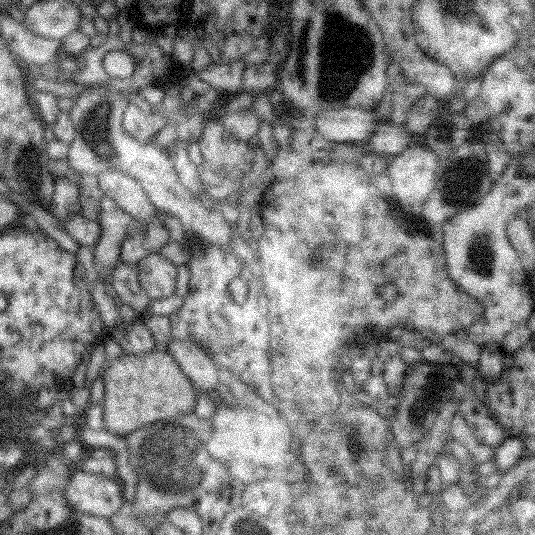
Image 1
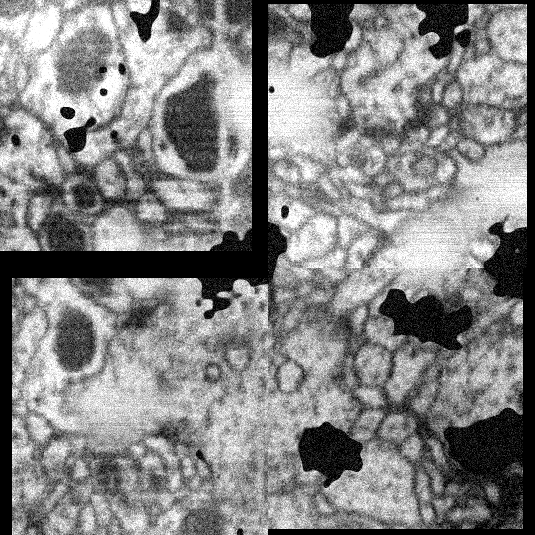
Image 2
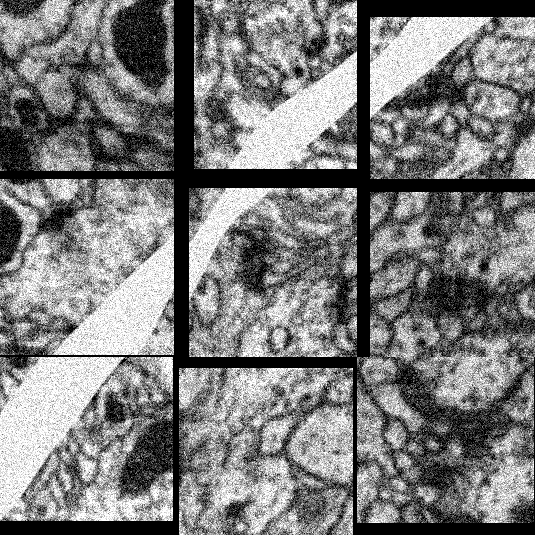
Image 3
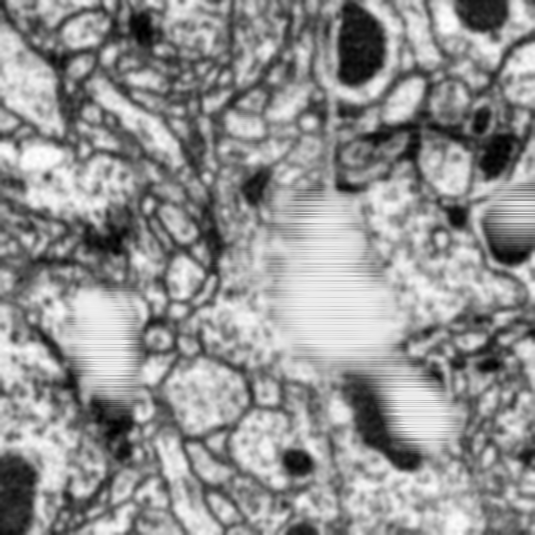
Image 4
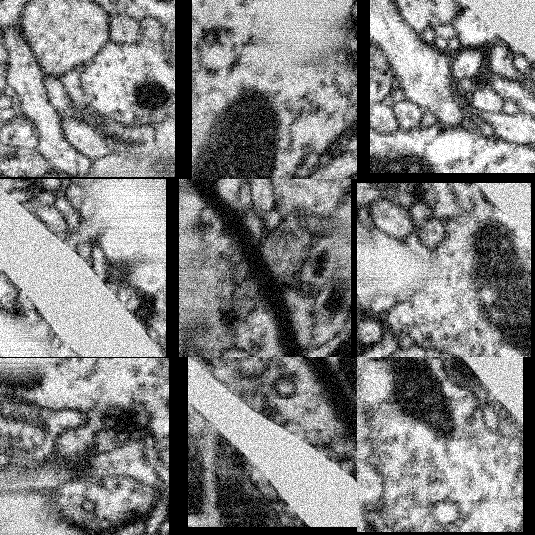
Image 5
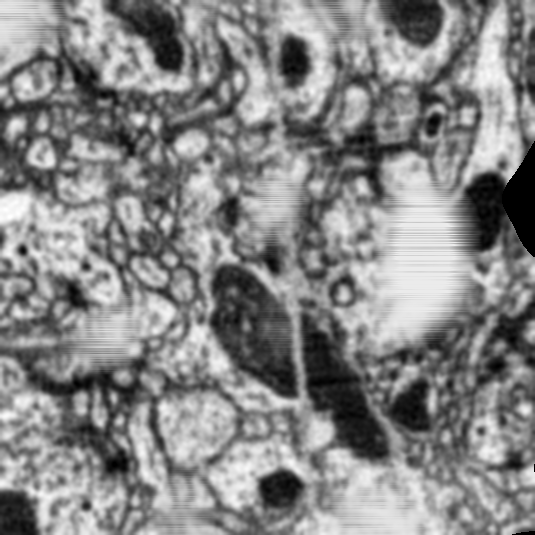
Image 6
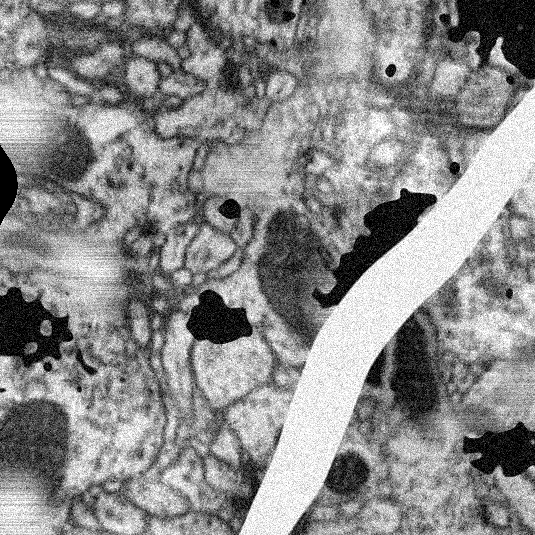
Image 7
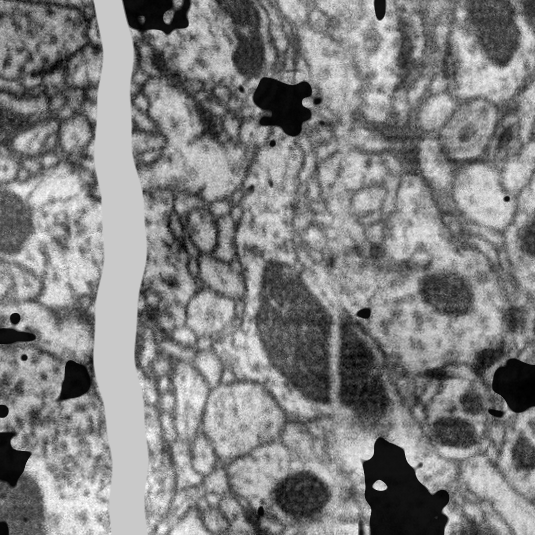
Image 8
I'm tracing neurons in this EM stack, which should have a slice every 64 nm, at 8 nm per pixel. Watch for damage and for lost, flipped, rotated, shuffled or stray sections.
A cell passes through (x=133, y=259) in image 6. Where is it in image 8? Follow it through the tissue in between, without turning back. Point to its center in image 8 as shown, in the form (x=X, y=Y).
(x=219, y=277)

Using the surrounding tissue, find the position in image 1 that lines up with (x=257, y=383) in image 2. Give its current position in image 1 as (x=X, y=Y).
(x=296, y=284)

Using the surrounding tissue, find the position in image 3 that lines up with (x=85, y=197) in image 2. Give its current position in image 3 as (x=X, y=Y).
(x=32, y=113)

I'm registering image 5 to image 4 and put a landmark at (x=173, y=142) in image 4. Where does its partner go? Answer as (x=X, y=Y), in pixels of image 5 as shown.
(x=5, y=317)

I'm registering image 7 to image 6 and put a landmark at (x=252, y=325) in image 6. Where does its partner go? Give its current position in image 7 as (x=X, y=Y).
(x=300, y=274)

